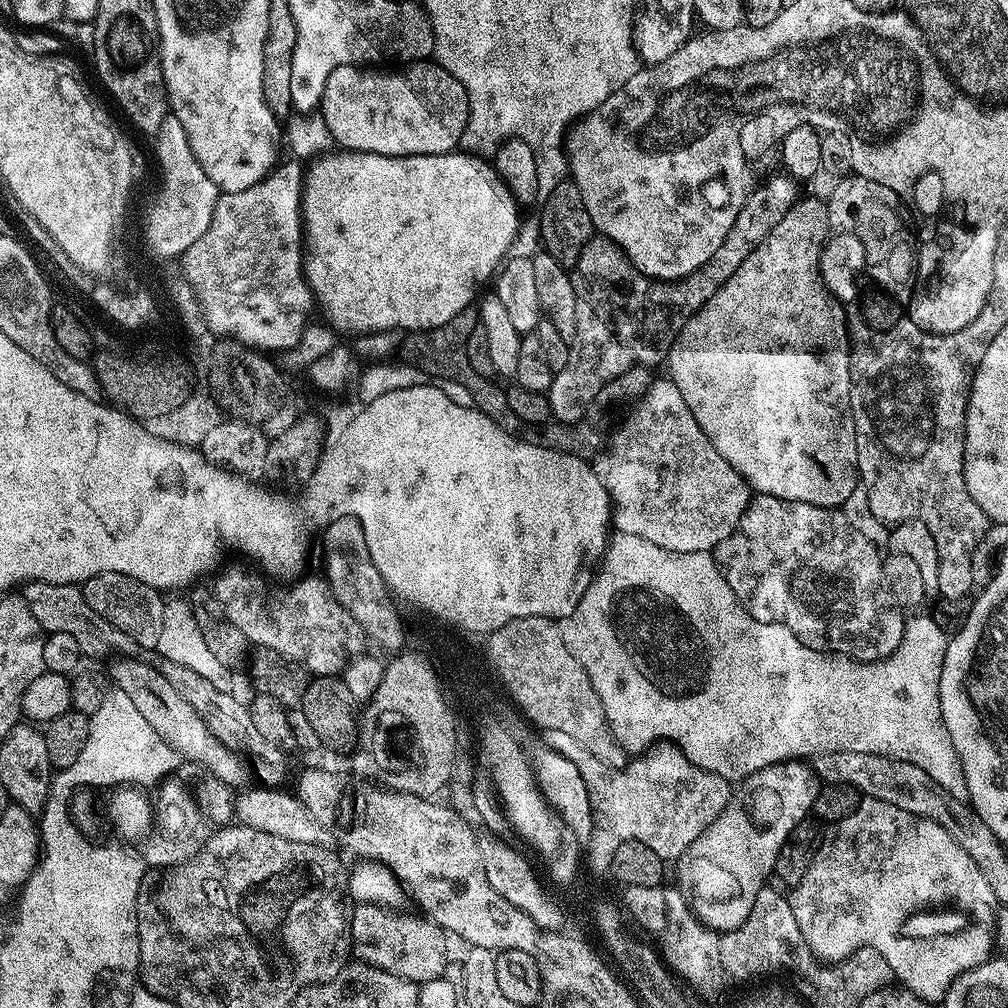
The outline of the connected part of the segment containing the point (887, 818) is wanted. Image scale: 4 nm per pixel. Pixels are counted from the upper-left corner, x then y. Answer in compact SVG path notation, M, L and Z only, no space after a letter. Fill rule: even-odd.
M861 799L856 809L849 816L831 825L827 831L828 833L826 831L823 833L818 847L811 853L811 860L805 870L804 877L790 892L794 922L798 924L798 930L803 936L803 943L808 943L812 947L813 954L821 956L822 959L820 960L824 962L845 960L858 949L864 949L865 947L874 948L889 963L895 979L903 987L907 988L909 992L912 992L918 998L925 1000L929 1006L936 1006L936 1003L939 1005L954 981L966 970L979 965L977 960L972 960L972 952L966 952L968 948L960 948L960 946L964 946L964 940L968 938L970 930L980 932L981 925L968 919L969 901L964 900L958 904L958 897L956 897L954 890L958 890L958 886L963 886L966 890L970 890L972 880L984 878L984 875L980 872L980 867L968 857L966 850L962 850L960 845L948 835L945 828L938 826L933 820L927 820L921 816L912 816L906 810L902 810L898 806L882 800Z

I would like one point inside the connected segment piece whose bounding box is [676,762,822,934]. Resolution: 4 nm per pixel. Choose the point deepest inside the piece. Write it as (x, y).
(721, 872)

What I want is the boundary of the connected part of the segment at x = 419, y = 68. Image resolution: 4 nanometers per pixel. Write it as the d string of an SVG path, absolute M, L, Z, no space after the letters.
M408 62L397 72L361 70L347 64L326 78L319 111L331 139L349 152L369 152L382 156L441 156L459 145L468 121L468 99L464 88L442 65L435 62Z

